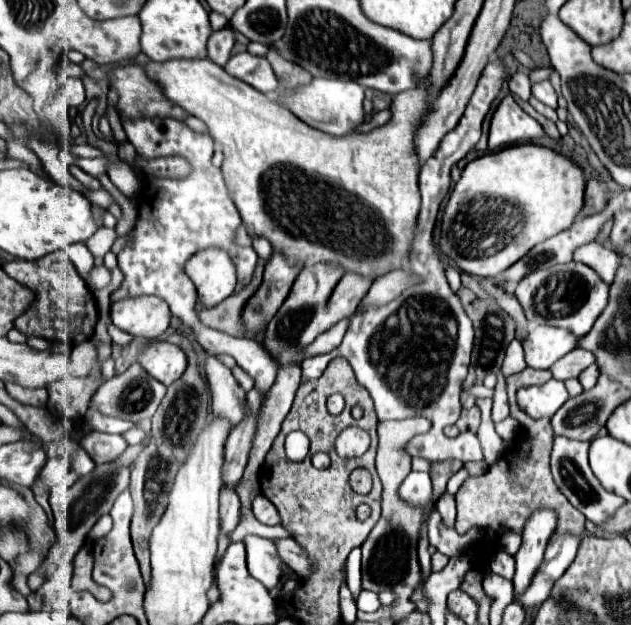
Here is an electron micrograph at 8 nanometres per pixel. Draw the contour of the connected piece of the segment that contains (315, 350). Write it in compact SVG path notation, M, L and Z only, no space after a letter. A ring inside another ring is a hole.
M349 318L337 322L337 324L331 326L327 332L323 332L321 336L317 336L315 342L311 342L309 346L305 346L303 356L309 358L309 356L319 356L319 354L331 352L331 350L343 340L343 334L345 334L345 330L347 330L347 322L349 322Z

